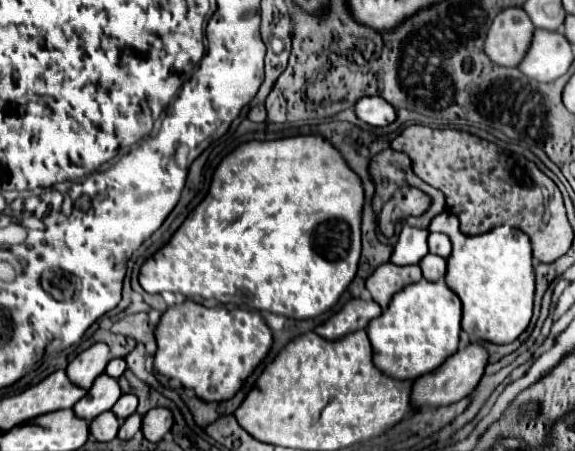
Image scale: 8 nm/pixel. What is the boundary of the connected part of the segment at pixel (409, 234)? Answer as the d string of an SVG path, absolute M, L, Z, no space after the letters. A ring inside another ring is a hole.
M404 226L398 244L394 246L390 262L396 266L408 266L408 264L418 264L426 254L428 254L428 244L426 244L428 232Z

